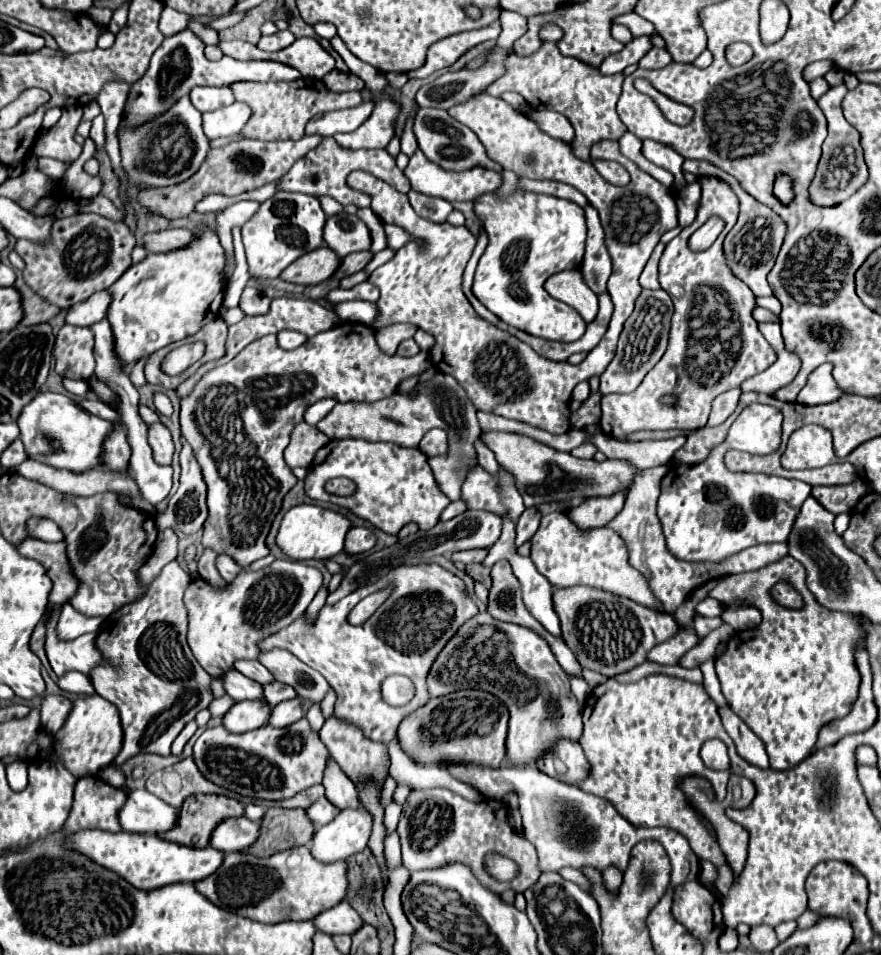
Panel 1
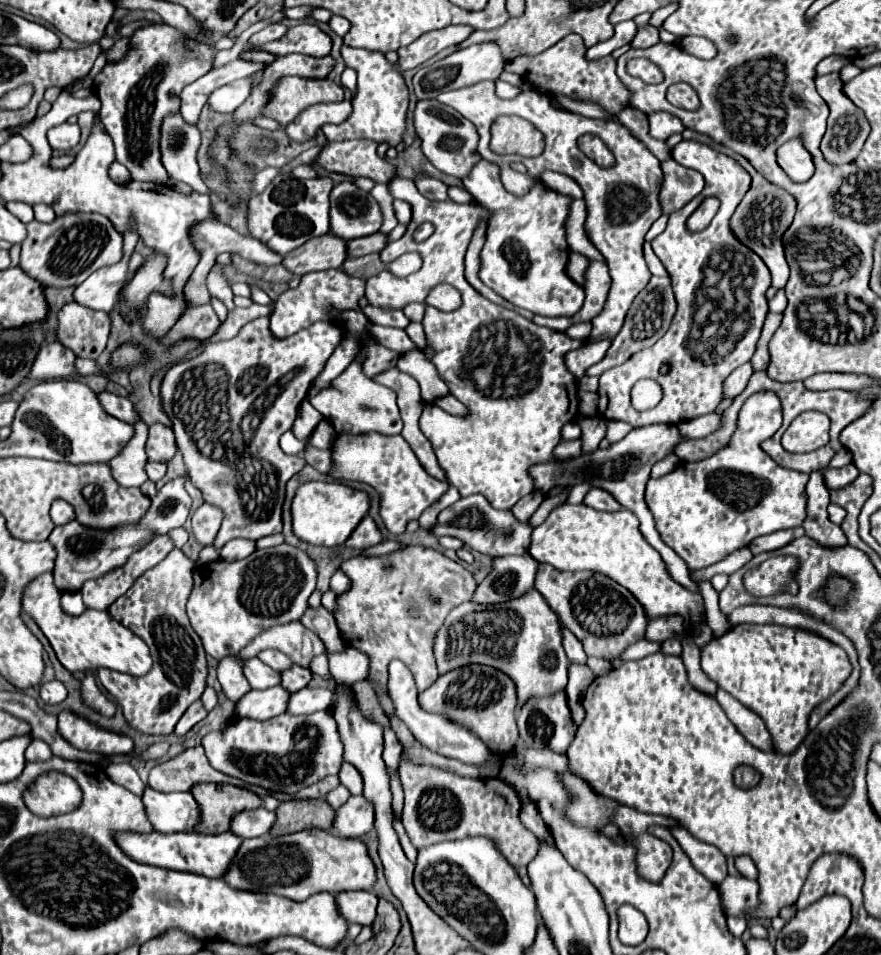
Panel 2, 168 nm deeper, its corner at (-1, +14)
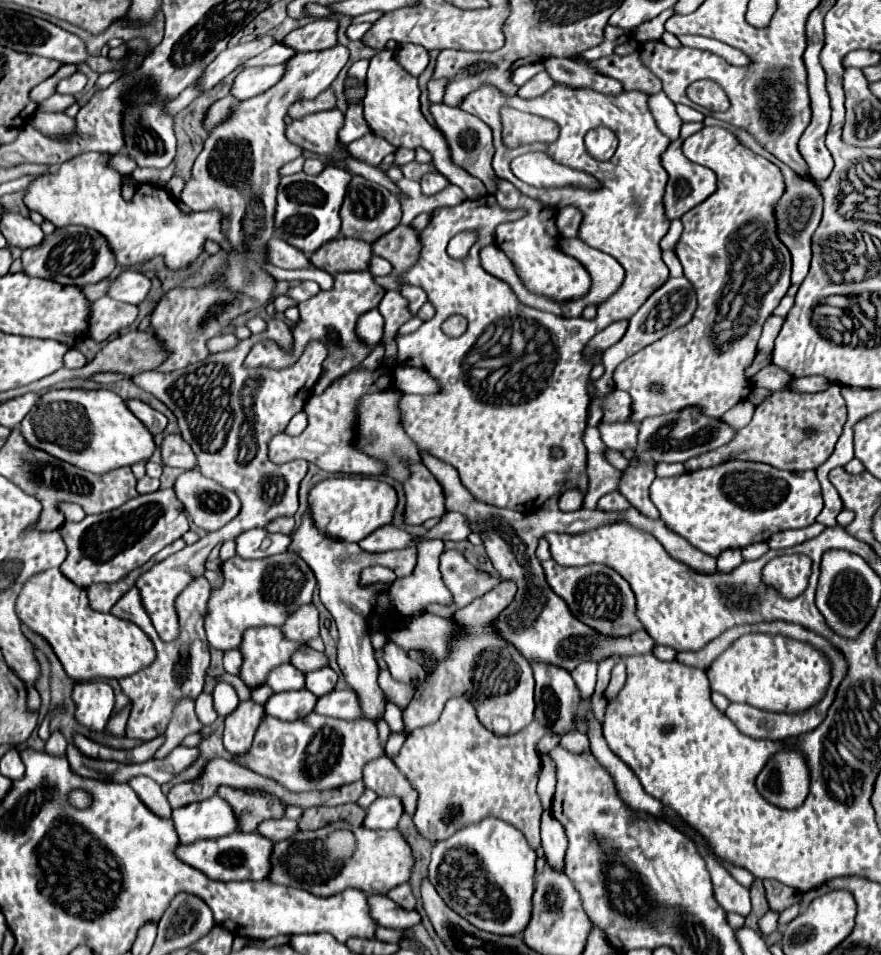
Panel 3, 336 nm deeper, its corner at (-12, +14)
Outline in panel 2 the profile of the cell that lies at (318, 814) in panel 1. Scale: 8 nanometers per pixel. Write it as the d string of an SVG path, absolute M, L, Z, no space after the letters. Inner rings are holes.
M339 786L339 788L335 788L333 792L329 792L325 800L327 800L335 810L337 810L339 806L343 806L343 804L347 802L347 798L349 798L349 796L351 796L351 794L349 794L349 790L347 790L345 786Z

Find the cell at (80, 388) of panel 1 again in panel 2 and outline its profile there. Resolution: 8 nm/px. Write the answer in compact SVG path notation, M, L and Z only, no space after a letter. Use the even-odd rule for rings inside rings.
M45 342L41 344L25 380L51 380L51 378L65 378L77 374L73 368L73 360L75 354L69 352L69 348L65 348L63 344Z

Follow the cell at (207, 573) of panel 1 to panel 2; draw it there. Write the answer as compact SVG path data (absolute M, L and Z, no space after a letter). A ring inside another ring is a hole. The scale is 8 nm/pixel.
M203 502L203 504L201 504L199 508L195 508L193 514L191 514L195 538L197 538L203 546L213 544L213 540L215 540L215 536L217 536L217 532L219 532L221 520L223 520L221 508Z

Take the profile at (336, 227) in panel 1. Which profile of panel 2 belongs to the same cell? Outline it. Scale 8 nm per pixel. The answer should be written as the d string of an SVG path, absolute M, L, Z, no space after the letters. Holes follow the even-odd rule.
M339 182L331 190L331 232L343 240L369 236L381 228L377 200L353 182Z

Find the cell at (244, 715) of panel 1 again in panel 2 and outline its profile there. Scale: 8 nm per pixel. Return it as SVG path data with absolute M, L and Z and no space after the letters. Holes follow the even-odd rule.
M273 686L267 690L251 690L237 704L235 714L241 718L267 720L283 714L287 710L289 692L283 686Z

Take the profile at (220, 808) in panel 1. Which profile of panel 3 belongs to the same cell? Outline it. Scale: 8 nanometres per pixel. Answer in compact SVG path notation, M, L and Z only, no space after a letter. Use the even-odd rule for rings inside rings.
M220 786L218 796L232 804L236 818L240 818L240 832L254 832L262 820L282 818L284 814L284 806L276 796L268 796L258 790L236 790Z

